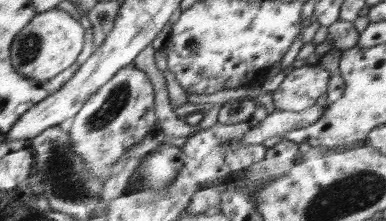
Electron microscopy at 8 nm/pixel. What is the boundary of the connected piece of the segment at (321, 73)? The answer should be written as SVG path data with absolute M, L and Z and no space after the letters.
M321 64L294 68L272 93L276 110L299 112L315 105L328 89L330 72Z

